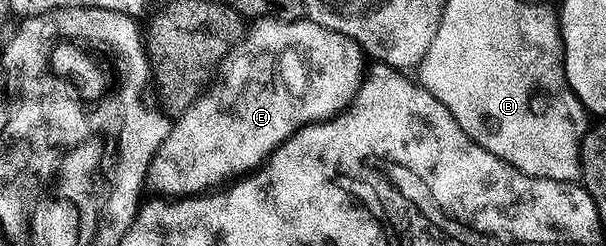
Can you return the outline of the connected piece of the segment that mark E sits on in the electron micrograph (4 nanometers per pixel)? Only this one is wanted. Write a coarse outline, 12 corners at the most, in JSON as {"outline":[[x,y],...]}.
{"outline":[[259,17],[171,124],[166,199],[265,165],[354,102],[364,54]]}

